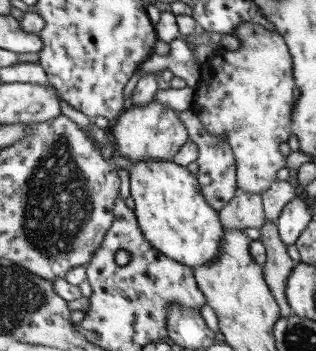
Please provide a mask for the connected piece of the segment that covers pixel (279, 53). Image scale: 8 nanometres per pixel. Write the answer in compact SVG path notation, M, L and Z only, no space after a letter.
M244 21L230 34L237 36L243 46L233 51L221 48L217 53L213 53L213 58L203 59L199 99L191 111L201 120L205 130L215 136L221 136L233 146L239 192L262 196L277 181L277 172L287 166L286 156L281 152L281 144L289 140L292 131L291 108L295 80L292 76L292 57L284 36L267 25Z

